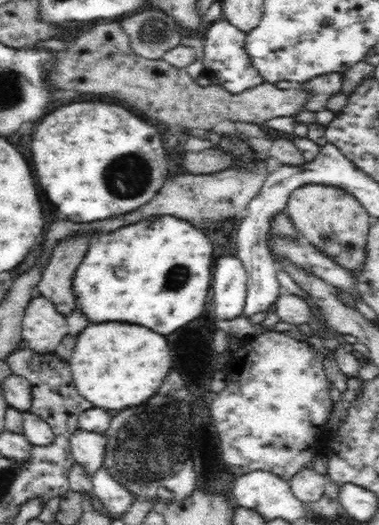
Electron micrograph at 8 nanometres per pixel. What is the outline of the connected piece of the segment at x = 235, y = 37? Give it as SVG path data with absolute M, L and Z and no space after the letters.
M220 18L207 24L203 43L204 58L202 64L204 69L201 74L209 78L211 84L220 85L232 94L241 94L263 83L262 75L254 67L250 55L246 52L246 33L232 26L226 19Z

